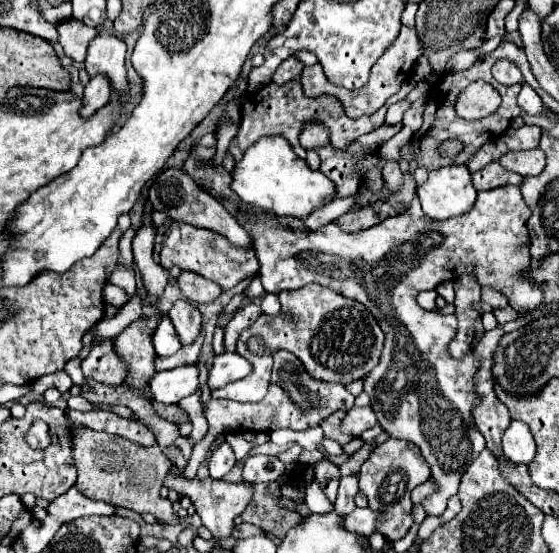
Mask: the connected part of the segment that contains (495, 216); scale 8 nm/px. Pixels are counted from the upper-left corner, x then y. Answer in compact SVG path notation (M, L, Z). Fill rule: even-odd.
M500 186L494 190L478 192L476 206L468 214L442 222L426 218L418 198L414 196L410 208L404 214L386 218L378 226L354 234L342 232L336 224L326 224L316 232L290 230L286 226L280 226L274 214L260 218L254 214L238 212L236 206L230 202L224 202L224 208L228 208L228 212L252 234L254 250L260 260L258 274L266 292L278 294L282 290L296 290L316 282L320 286L336 290L346 298L362 302L378 318L378 326L384 330L386 342L380 364L364 378L364 390L372 398L372 408L378 416L378 424L392 438L404 438L414 442L432 466L432 480L436 482L436 492L424 498L422 506L426 514L440 516L446 510L448 500L458 494L464 470L484 450L484 436L478 432L472 420L472 408L478 402L472 378L480 362L474 358L472 352L468 352L462 360L454 360L452 356L448 356L446 344L456 334L456 318L422 310L416 302L416 296L424 290L434 290L442 280L456 280L458 276L472 272L478 276L478 282L482 286L502 290L514 310L534 310L542 302L540 288L526 278L526 268L530 264L530 252L526 246L530 238L526 222L530 218L530 210L522 200L520 190L516 186Z

